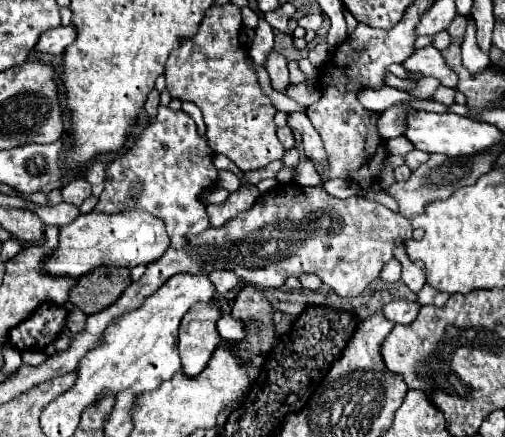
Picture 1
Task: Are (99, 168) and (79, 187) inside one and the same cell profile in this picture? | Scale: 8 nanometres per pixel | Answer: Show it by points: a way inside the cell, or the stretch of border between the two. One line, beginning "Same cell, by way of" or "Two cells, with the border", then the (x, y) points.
Two cells, with the border (83, 172), (84, 176), (86, 177), (86, 180), (92, 185), (92, 195)

